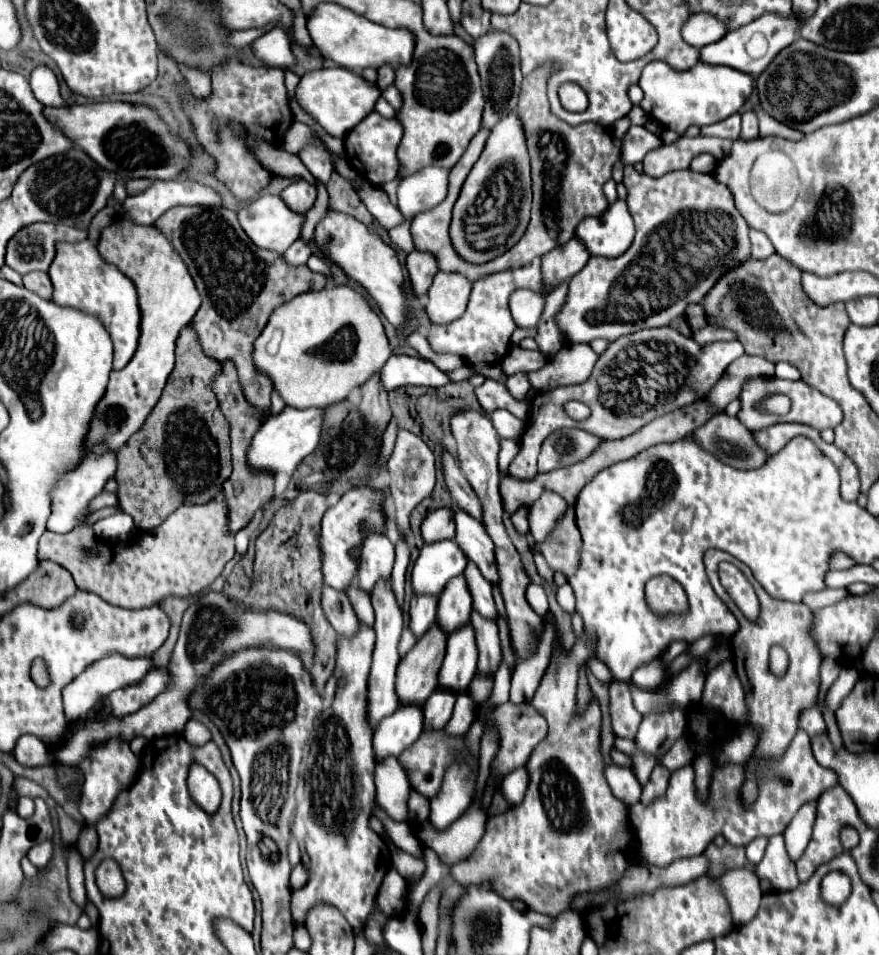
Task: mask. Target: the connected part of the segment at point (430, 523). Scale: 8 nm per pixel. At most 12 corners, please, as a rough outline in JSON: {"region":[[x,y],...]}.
{"region":[[451,509],[429,513],[421,525],[425,543],[453,539]]}

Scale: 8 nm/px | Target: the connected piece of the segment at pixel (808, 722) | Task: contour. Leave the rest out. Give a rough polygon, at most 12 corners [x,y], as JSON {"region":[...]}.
{"region":[[817,707],[801,711],[799,729],[809,737],[825,733],[825,721]]}

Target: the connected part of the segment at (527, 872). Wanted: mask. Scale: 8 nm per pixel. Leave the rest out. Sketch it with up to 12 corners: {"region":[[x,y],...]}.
{"region":[[583,631],[531,705],[549,735],[523,803],[451,867],[555,917],[637,861],[605,779]]}

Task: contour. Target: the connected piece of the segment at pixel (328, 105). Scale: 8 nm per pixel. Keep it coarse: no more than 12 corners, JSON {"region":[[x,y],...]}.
{"region":[[343,67],[305,73],[299,103],[333,137],[367,117],[381,91]]}

